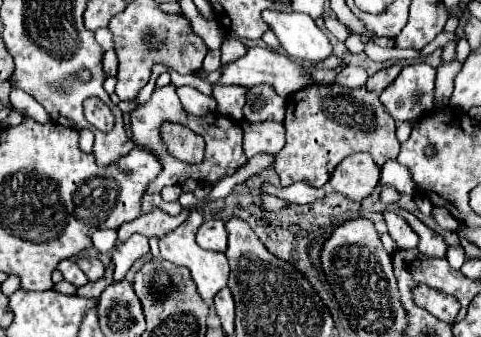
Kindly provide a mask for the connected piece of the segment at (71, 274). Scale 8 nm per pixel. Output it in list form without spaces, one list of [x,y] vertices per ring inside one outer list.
[[[61,260],[61,262],[57,264],[57,270],[63,274],[63,278],[65,278],[67,282],[73,282],[75,286],[83,286],[83,284],[89,282],[87,276],[83,274],[83,270],[75,264],[75,260]]]

